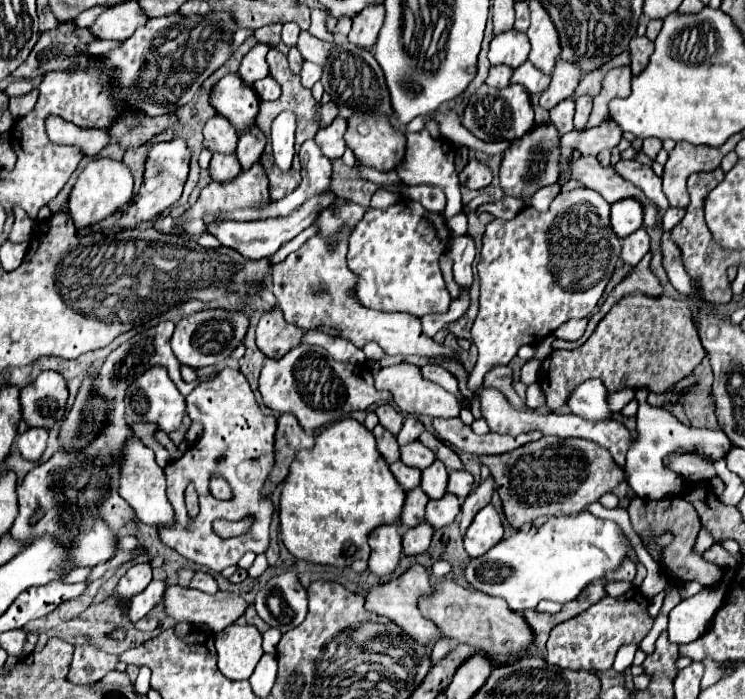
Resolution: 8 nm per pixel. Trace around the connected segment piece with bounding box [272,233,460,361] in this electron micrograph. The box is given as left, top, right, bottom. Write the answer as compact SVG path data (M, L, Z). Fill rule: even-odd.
M342 233L342 237L338 237L338 245L334 245L334 249L330 249L330 245L322 241L322 237L314 235L298 251L290 253L286 261L274 265L272 269L274 295L278 299L278 305L282 307L286 321L302 329L316 329L326 335L346 339L354 343L358 349L362 349L370 341L376 341L386 355L402 355L402 357L420 355L434 361L440 359L460 361L458 353L452 347L434 343L422 331L420 319L408 313L384 313L364 309L352 291L356 275L346 265L346 251L348 251L348 233ZM316 287L322 289L320 295L314 293Z

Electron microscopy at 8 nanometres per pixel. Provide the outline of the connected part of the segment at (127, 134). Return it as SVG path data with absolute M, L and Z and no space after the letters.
M128 113L122 121L118 121L114 125L114 129L110 127L108 133L112 139L118 141L120 147L128 149L128 147L140 147L152 141L152 137L156 133L160 133L162 129L170 127L178 123L176 115L162 115L162 117L136 117L136 113Z

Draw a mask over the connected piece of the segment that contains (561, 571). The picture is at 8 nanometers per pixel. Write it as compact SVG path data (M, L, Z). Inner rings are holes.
M580 511L578 515L562 515L562 517L552 517L546 523L530 529L520 529L518 533L504 537L500 543L496 543L488 553L482 557L474 557L466 563L464 575L466 581L480 593L492 595L492 597L502 597L508 607L514 613L522 613L526 609L534 609L542 599L548 601L558 601L558 603L568 603L578 593L592 581L604 579L606 571L618 569L622 559L628 555L628 543L620 531L620 527L614 521L604 521L588 511Z

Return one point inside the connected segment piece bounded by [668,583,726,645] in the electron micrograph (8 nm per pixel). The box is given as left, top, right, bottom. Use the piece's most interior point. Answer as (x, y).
(688, 621)

